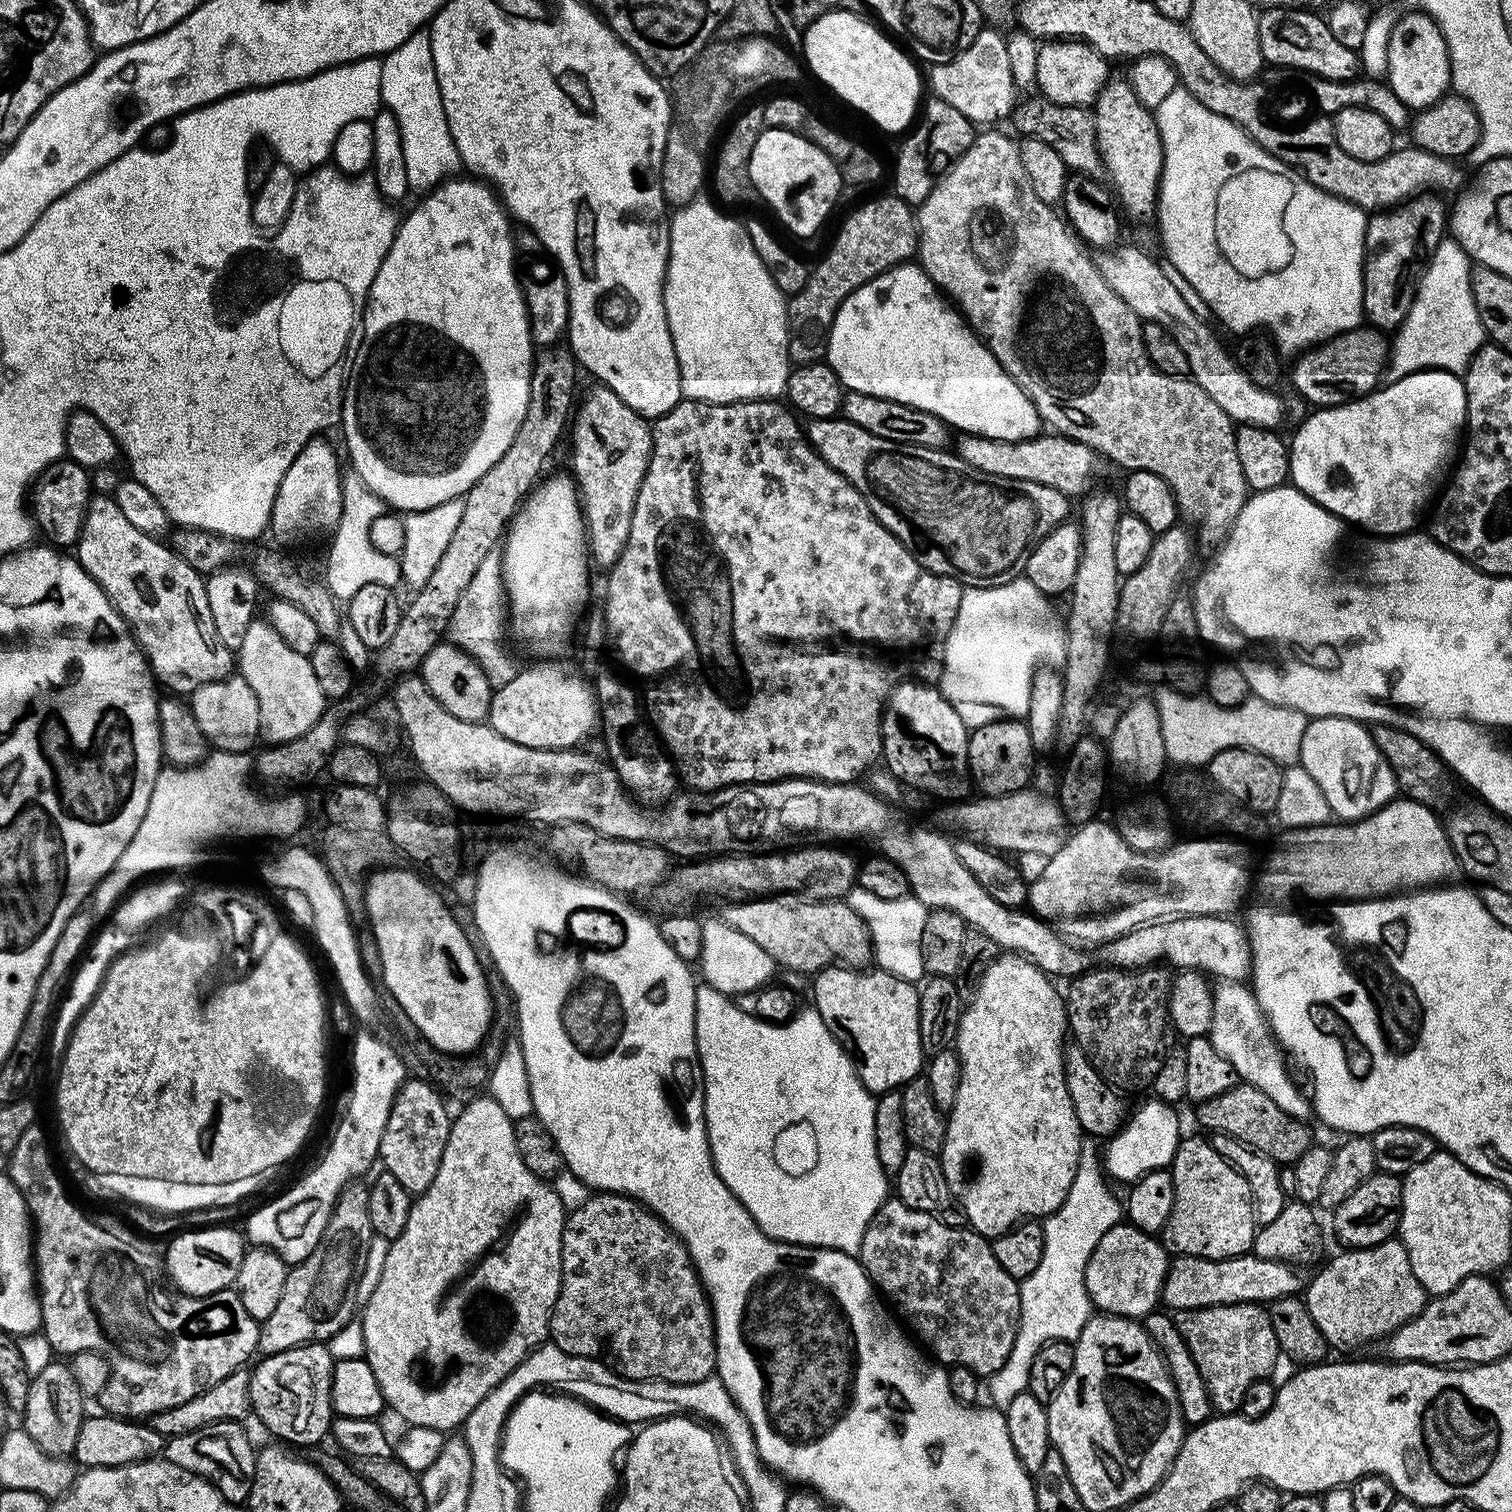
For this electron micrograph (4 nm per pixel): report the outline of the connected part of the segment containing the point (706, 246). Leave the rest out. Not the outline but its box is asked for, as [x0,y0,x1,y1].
[664,198,790,404]

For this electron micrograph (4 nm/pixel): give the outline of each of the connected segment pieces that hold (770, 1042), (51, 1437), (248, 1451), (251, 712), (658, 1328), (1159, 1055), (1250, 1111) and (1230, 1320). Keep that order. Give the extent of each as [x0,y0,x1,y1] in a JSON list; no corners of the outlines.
[[696,983,890,1253],[22,1363,86,1457],[163,1420,257,1505],[190,674,260,754],[548,1192,716,1384],[1066,966,1172,1090],[1195,1082,1314,1166],[1174,1304,1281,1413]]

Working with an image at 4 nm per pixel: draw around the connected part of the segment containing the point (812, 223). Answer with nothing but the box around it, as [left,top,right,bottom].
[750,128,842,238]

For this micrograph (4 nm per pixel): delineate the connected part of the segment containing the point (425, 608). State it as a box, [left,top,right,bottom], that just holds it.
[374,346,578,680]

